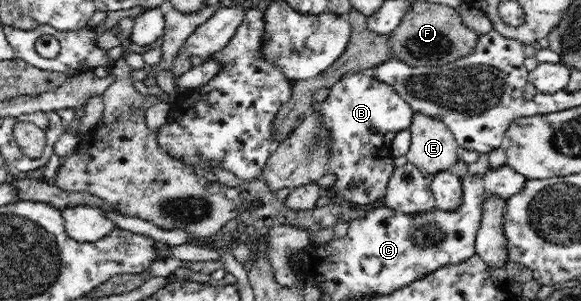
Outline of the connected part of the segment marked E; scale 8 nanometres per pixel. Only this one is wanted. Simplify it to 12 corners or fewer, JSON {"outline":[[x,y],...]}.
{"outline":[[414,111],[407,160],[432,177],[459,161],[439,118]]}

